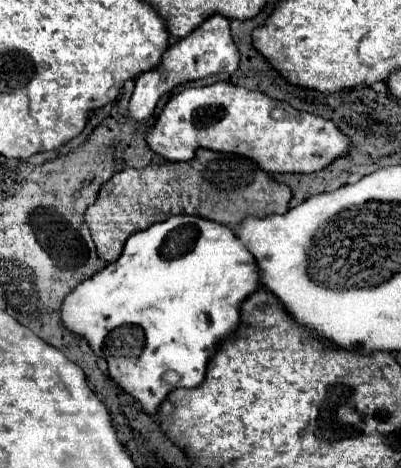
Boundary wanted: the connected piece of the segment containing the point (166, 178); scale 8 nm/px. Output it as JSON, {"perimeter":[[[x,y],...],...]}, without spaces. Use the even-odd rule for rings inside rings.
{"perimeter":[[[197,149],[195,157],[185,163],[147,165],[143,169],[123,169],[115,173],[101,187],[97,201],[87,209],[85,221],[97,255],[113,263],[119,259],[129,235],[165,221],[171,215],[199,215],[235,227],[245,217],[287,213],[291,197],[291,187],[269,177],[255,161],[241,155]]]}

